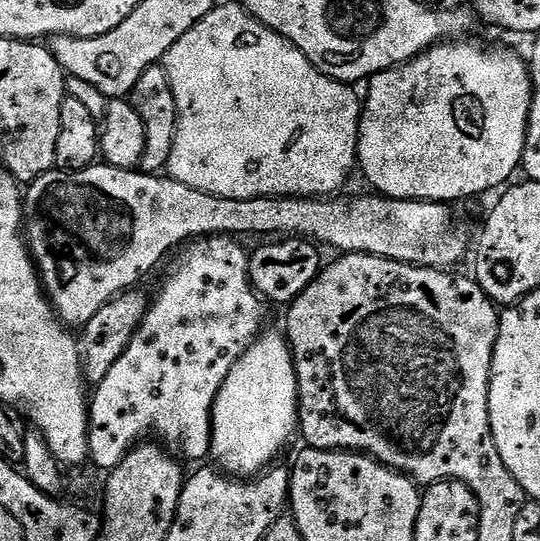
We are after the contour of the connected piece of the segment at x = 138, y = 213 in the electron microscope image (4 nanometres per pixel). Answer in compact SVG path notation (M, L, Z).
M96 162L90 168L80 172L60 172L52 170L43 176L38 176L26 189L25 203L23 205L23 219L25 221L25 239L27 251L39 270L39 279L43 282L43 290L51 301L51 307L55 309L55 315L63 321L64 325L82 326L101 310L114 296L120 296L122 292L134 289L135 284L142 276L147 276L171 251L174 253L180 246L188 242L194 242L200 238L209 236L230 236L232 238L244 238L243 236L263 236L259 238L302 238L310 240L316 245L328 244L336 248L336 253L346 254L349 252L368 252L370 256L384 256L390 260L399 260L402 264L416 264L419 268L438 268L440 270L451 270L463 259L468 259L469 244L467 248L467 232L455 225L455 216L450 212L448 205L443 202L424 202L421 200L388 200L386 196L370 194L371 196L343 196L336 195L334 198L304 198L301 196L262 196L261 198L221 198L213 194L205 194L201 190L193 190L181 182L171 179L167 174L148 174L142 170L130 168L114 168L106 162Z

